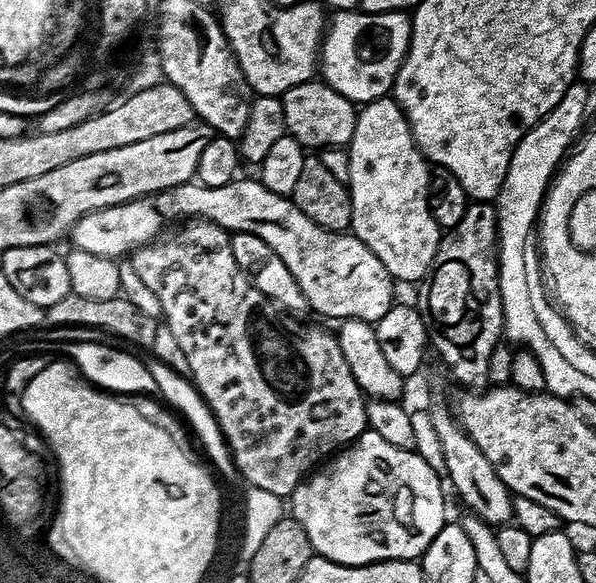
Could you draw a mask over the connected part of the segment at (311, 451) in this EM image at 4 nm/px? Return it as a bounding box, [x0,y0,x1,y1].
[133,217,367,497]

